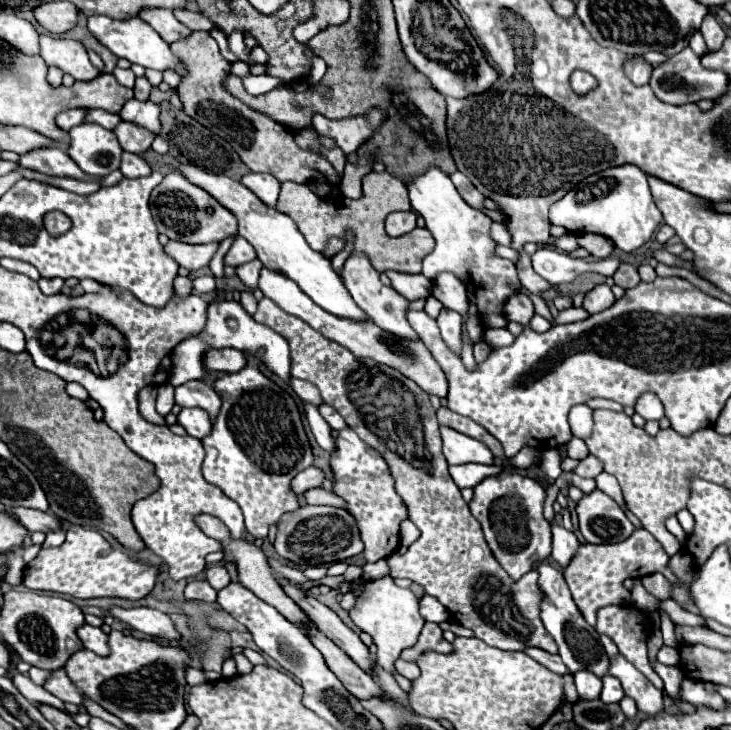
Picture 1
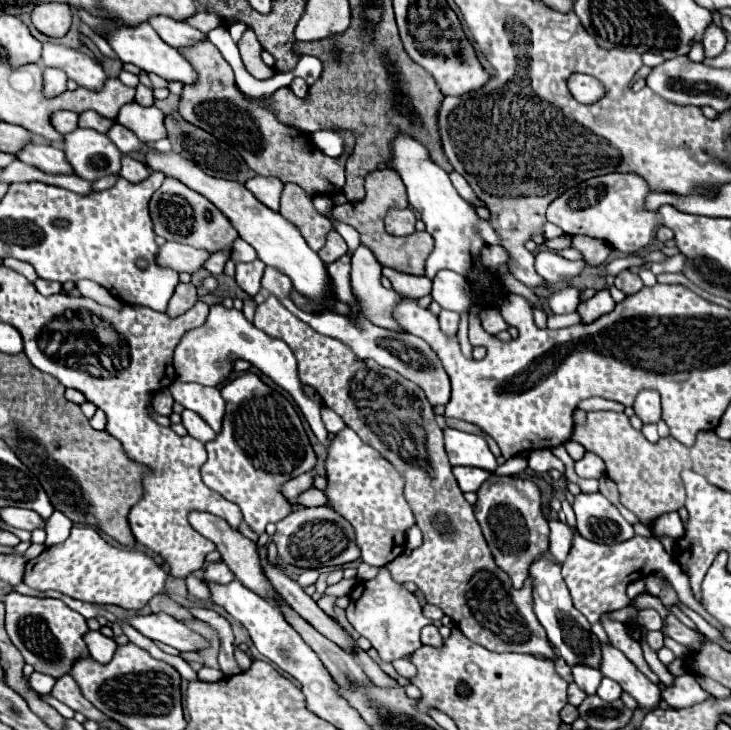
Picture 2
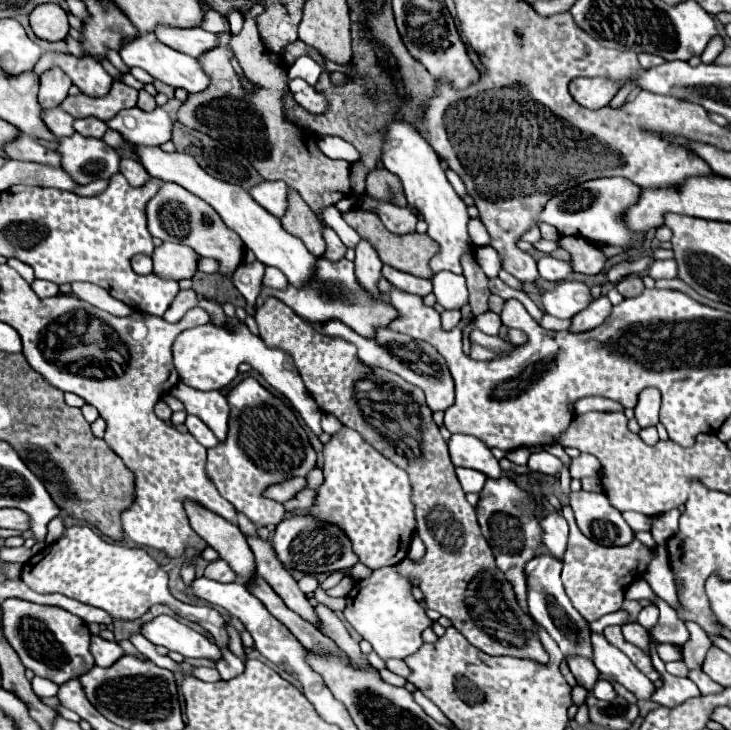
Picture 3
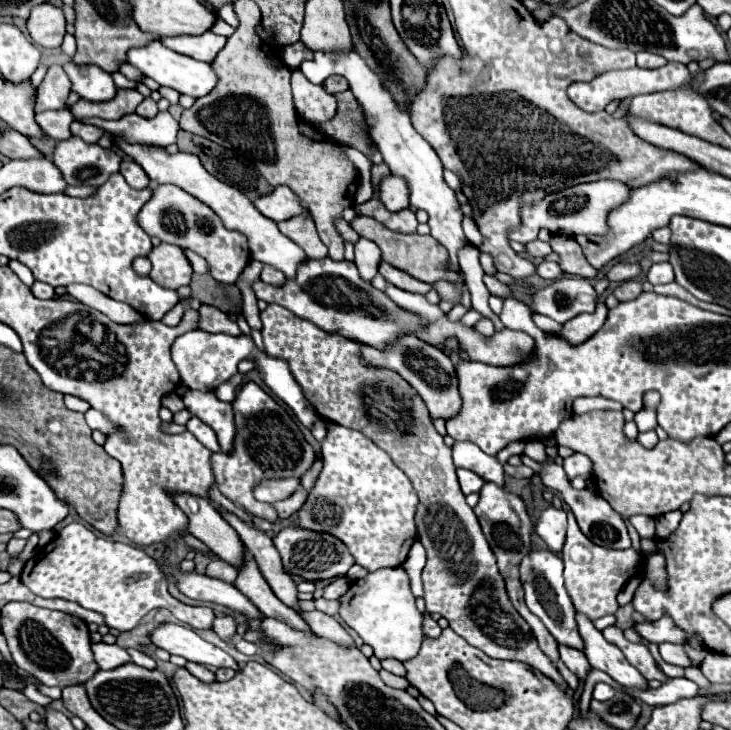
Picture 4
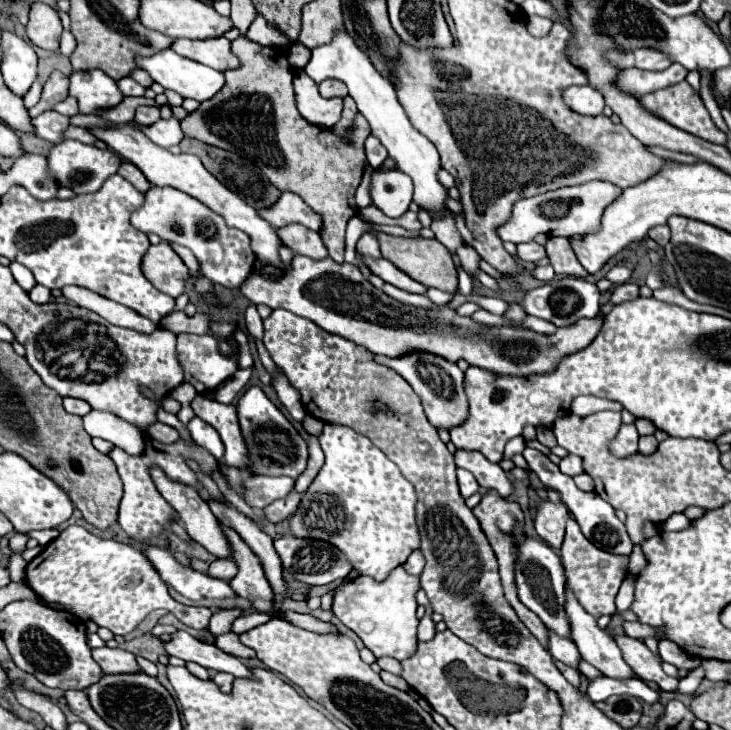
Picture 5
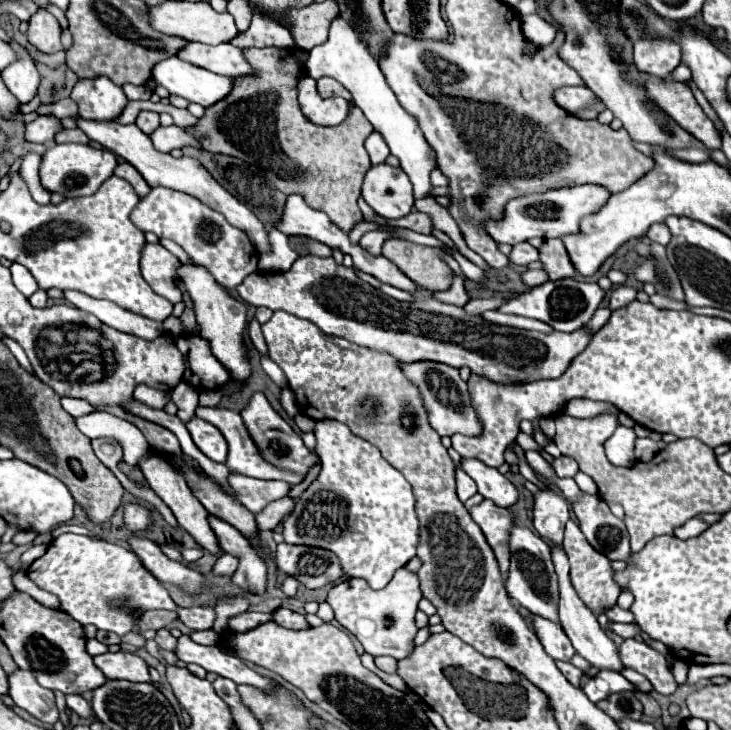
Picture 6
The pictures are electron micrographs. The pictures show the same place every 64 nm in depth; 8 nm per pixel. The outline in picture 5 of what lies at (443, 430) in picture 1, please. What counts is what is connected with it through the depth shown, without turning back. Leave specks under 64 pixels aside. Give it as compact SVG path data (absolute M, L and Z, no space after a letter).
M460 448L454 454L454 462L458 468L472 472L484 490L494 488L502 498L508 498L512 494L512 484L500 464L492 464L486 456L480 456L480 452L464 452Z

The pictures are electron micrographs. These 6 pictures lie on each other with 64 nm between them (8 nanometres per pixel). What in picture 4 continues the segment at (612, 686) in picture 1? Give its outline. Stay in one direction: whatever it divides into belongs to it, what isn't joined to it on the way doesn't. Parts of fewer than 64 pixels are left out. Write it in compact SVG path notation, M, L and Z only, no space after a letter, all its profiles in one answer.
M598 682L596 686L594 686L594 698L596 700L610 700L612 696L616 694L616 690L610 686L610 684L604 684L604 682Z

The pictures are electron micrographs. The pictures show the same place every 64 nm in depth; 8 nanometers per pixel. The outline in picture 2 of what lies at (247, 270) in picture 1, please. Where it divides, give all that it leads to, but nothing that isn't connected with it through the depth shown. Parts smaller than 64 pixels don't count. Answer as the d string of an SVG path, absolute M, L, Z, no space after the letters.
M254 260L250 264L236 264L236 282L248 296L256 296L258 294L260 278L262 278L264 268L266 266L260 260Z

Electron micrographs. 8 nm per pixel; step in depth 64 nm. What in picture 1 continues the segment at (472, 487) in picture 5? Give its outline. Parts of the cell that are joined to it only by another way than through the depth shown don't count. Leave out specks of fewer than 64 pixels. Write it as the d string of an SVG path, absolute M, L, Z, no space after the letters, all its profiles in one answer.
M462 464L450 466L450 476L460 488L474 488L482 478L498 474L500 466L484 466L484 464Z

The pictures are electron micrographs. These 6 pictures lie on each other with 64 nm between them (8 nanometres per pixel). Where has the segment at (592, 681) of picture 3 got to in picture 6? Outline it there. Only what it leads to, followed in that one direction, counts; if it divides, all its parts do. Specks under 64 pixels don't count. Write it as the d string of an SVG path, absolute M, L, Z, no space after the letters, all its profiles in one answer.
M534 616L534 632L538 640L542 642L544 650L554 658L554 660L564 660L570 662L576 650L572 648L570 640L564 636L564 630L558 624L552 624L550 620L544 620L540 616Z

